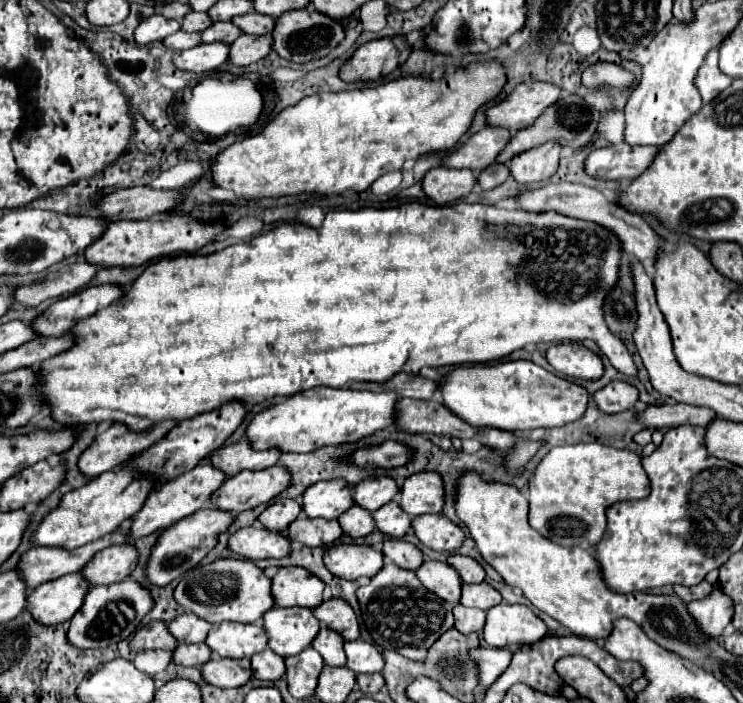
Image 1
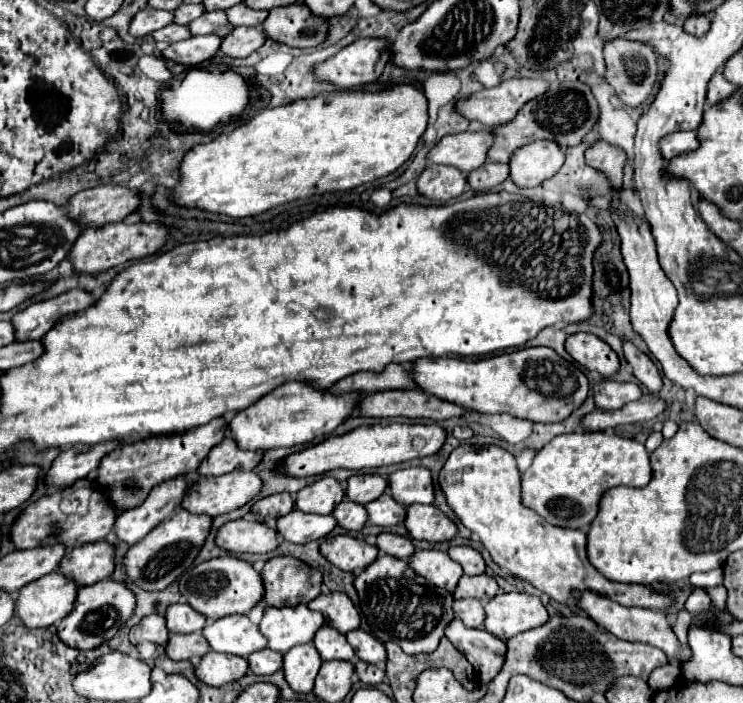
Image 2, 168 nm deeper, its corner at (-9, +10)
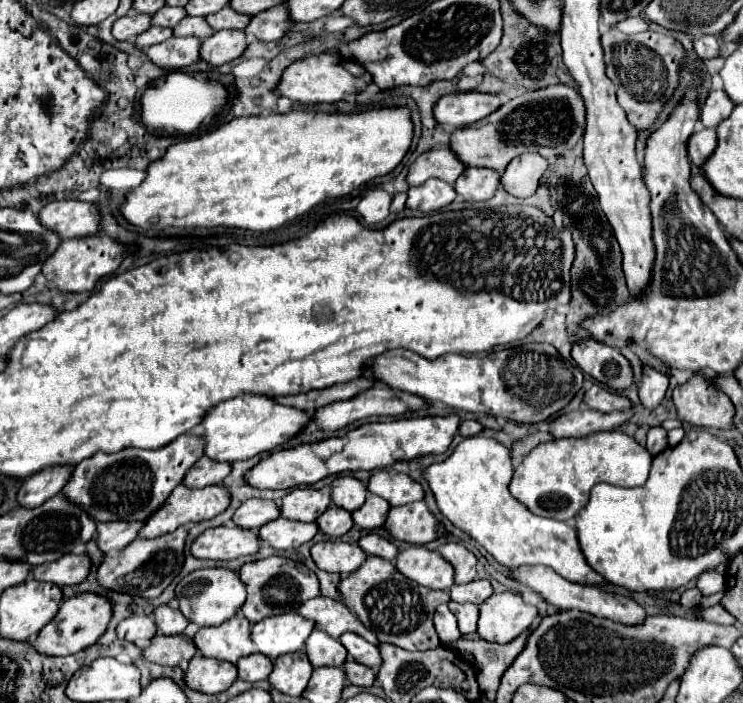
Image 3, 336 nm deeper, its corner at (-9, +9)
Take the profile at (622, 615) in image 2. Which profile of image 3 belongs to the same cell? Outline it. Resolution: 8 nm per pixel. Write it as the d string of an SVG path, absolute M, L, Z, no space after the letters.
M521 566L511 572L519 582L523 582L525 586L539 592L549 604L553 604L559 610L581 610L581 612L589 612L597 618L625 622L625 626L637 626L637 622L643 622L647 618L645 608L639 602L635 602L633 598L627 598L627 596L617 594L613 590L605 590L605 588L597 588L597 586L581 586L581 584L569 582L545 566Z

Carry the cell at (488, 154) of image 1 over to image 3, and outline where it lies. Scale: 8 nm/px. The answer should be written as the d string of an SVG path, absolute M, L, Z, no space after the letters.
M441 146L429 152L423 152L413 166L409 168L409 176L407 182L409 186L419 186L423 184L427 178L441 178L449 184L455 184L455 180L465 172L465 166L461 166L461 162L457 162L457 156L453 154L453 150L449 150L449 146Z

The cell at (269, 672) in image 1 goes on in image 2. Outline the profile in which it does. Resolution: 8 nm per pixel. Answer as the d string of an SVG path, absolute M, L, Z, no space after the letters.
M261 649L257 653L251 653L247 657L247 663L249 663L249 669L255 673L255 675L271 675L275 671L281 669L281 653L273 653L271 649Z

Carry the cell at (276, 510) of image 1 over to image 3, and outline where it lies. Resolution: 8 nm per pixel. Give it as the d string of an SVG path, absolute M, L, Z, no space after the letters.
M251 498L249 502L239 506L239 510L233 514L233 522L241 528L255 530L255 528L261 528L263 524L279 518L279 516L281 516L281 510L279 510L277 502Z

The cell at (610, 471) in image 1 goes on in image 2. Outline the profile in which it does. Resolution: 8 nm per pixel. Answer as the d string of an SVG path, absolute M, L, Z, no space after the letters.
M567 433L543 445L533 465L521 475L521 501L551 525L587 529L599 499L609 487L645 487L651 479L649 453L643 443L615 433Z

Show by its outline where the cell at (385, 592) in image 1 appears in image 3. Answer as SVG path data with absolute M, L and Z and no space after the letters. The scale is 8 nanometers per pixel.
M369 556L359 570L343 578L339 590L345 598L347 608L351 608L367 630L371 630L379 644L391 642L403 650L433 650L441 642L433 626L433 614L439 604L447 604L449 592L423 588L417 582L409 582L391 562L383 558Z

